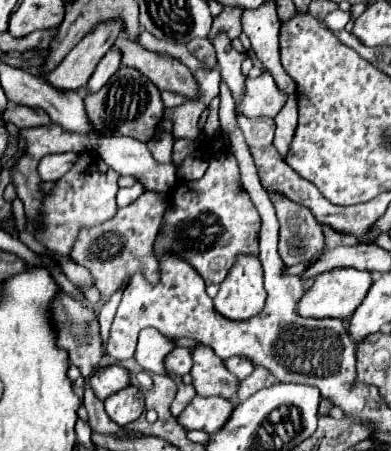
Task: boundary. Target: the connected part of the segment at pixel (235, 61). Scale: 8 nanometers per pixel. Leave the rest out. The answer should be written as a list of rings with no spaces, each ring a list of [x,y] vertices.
[[[216,36],[214,40],[216,48],[216,58],[218,58],[218,68],[222,72],[222,80],[230,86],[232,96],[240,96],[240,88],[244,88],[244,76],[240,72],[240,64],[244,62],[246,55],[236,52],[226,36]]]

